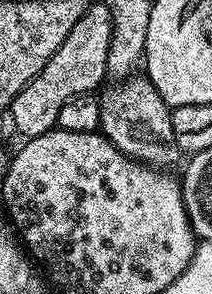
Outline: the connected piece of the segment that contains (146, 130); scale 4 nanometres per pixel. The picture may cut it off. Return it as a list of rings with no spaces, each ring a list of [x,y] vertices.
[[[134,74],[121,81],[117,86],[110,86],[106,93],[101,93],[100,114],[101,133],[131,160],[139,160],[151,168],[169,169],[180,157],[180,149],[174,142],[172,122],[170,121],[171,107],[160,98],[156,86],[145,74]]]

